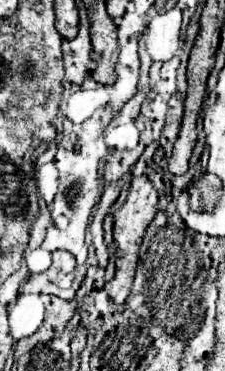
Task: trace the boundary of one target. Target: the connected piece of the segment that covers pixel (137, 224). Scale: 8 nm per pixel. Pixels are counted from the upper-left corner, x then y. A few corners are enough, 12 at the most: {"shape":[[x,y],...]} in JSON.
{"shape":[[135,177],[113,215],[115,277],[103,289],[125,303],[135,279],[139,245],[157,213],[157,191]]}

